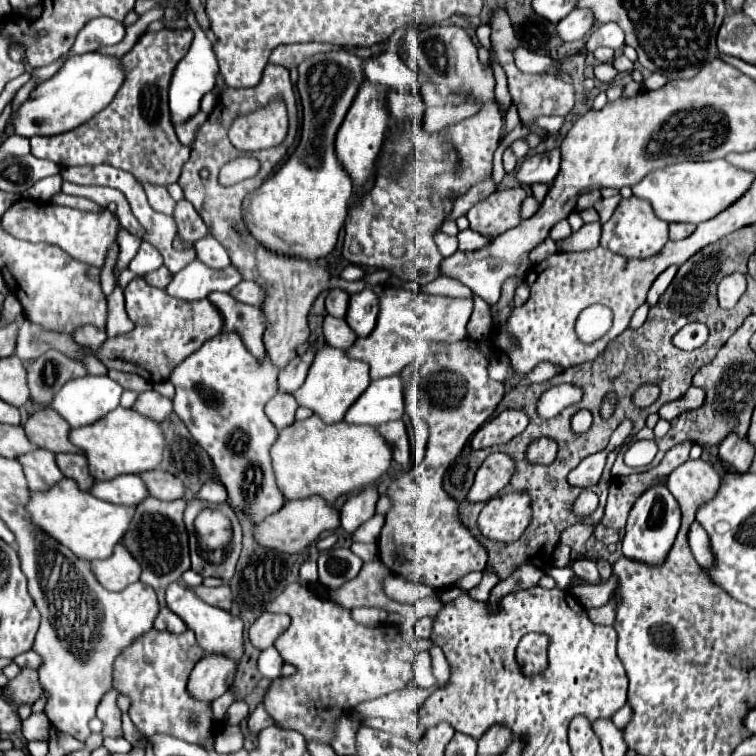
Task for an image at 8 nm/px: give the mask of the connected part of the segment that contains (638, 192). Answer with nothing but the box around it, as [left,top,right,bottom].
[632,160,754,224]

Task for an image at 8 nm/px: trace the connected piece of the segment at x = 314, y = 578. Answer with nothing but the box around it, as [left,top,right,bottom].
[300,560,318,584]

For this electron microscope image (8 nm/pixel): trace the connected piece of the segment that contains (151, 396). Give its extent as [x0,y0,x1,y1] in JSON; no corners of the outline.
[134,390,172,422]

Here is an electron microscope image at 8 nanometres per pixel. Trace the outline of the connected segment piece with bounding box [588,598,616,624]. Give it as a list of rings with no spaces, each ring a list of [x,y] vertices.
[[[616,598],[610,600],[606,606],[596,608],[594,612],[588,612],[588,614],[590,614],[590,620],[594,624],[612,624],[614,622],[614,610],[616,610]]]

